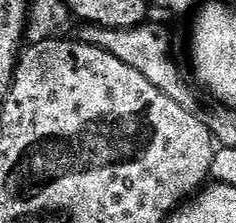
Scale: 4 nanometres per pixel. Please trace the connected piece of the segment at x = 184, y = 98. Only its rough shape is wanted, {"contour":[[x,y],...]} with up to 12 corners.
{"contour":[[85,26],[84,43],[139,70],[171,102],[196,109],[187,72],[173,57],[172,34]]}

